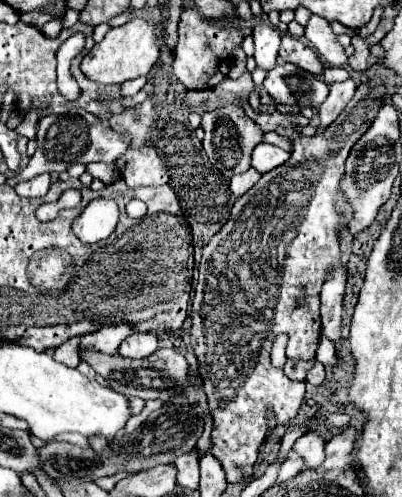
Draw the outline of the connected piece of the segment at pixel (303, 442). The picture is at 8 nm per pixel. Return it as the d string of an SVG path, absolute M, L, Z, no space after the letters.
M305 433L303 437L299 437L299 439L295 441L293 451L301 457L303 467L313 469L313 467L321 465L323 459L325 459L323 447L325 447L325 441L323 441L317 433Z

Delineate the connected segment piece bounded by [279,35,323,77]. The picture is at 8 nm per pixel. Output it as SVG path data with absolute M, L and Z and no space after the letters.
M283 35L279 55L283 61L289 61L317 77L323 73L323 63L321 63L317 51L293 35Z

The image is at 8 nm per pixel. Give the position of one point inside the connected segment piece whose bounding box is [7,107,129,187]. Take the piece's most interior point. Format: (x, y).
(85, 139)

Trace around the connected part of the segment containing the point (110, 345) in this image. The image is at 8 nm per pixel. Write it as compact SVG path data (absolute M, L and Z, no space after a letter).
M111 325L103 327L95 333L87 333L79 337L79 353L83 351L99 351L107 355L115 355L119 349L119 343L133 333L133 327L129 325Z

